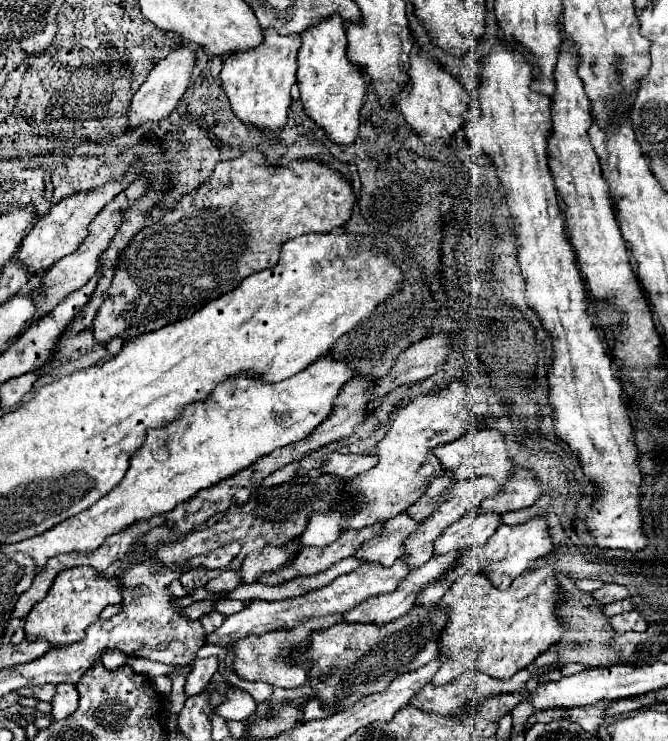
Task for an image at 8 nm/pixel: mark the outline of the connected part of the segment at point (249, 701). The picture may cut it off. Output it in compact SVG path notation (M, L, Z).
M229 686L226 699L215 708L215 714L227 721L245 721L255 712L256 702L250 694Z

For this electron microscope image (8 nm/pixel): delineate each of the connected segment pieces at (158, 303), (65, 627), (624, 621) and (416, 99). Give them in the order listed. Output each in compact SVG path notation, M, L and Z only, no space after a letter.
M243 152L239 158L219 162L199 188L185 194L161 220L135 234L133 242L119 256L113 282L103 304L93 318L93 334L99 344L107 344L119 336L123 340L159 330L175 320L193 316L203 304L231 292L239 282L255 272L273 268L279 262L279 250L287 240L307 232L333 232L341 228L355 202L353 186L317 162L297 160L287 170L267 166L261 152Z
M87 566L69 568L57 574L45 600L35 604L35 608L25 618L25 638L31 642L43 638L51 644L51 648L65 648L85 638L85 630L99 618L105 606L119 602L121 590L115 578L101 578L99 572Z
M631 610L631 612L623 612L623 614L619 614L619 616L613 616L613 618L609 620L609 626L611 626L617 634L621 634L621 632L629 632L629 630L643 632L649 624L639 616L639 612Z
M417 46L413 48L413 54L411 54L409 76L411 76L411 80L399 96L401 114L405 116L411 130L415 130L415 134L423 142L427 142L427 144L443 142L445 146L449 146L455 132L461 130L463 124L467 124L463 112L467 112L467 108L469 108L469 94L453 76L445 74L441 70L441 66L437 62L433 62L425 52L421 52Z

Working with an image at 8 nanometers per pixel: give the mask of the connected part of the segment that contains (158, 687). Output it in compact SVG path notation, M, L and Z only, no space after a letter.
M160 675L152 680L153 687L160 695L167 696L172 689L171 679L167 675Z

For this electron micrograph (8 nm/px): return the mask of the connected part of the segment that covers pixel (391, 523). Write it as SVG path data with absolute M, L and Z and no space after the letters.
M405 512L387 520L383 524L383 532L373 540L363 542L363 546L353 554L361 562L379 562L391 566L403 554L403 540L417 528L419 524L411 520Z

